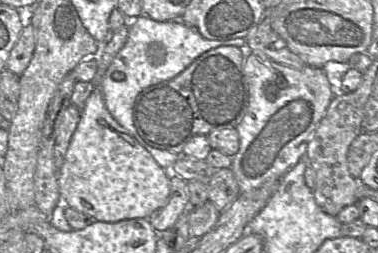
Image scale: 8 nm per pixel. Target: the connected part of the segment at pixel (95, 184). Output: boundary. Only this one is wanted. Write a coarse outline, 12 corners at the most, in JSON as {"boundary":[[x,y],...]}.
{"boundary":[[128,26],[101,43],[95,88],[58,171],[96,221],[149,218],[170,178],[107,110],[98,82]]}

